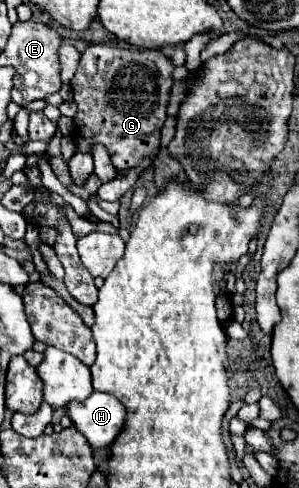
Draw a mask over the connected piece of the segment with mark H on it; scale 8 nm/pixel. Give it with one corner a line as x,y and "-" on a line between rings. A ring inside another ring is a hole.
92,392
84,402
70,402
66,410
92,448
110,446
126,422
126,408
116,396
106,392

